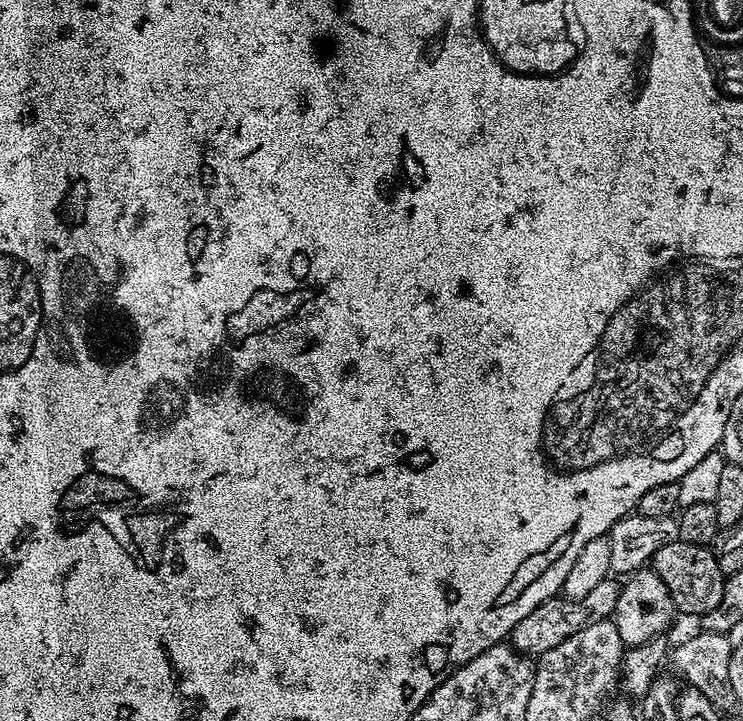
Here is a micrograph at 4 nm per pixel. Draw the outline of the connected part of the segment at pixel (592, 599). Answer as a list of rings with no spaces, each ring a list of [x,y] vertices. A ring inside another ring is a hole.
[[[615,579],[603,580],[581,600],[569,600],[557,594],[551,600],[542,602],[534,610],[530,610],[530,614],[526,614],[526,618],[522,618],[518,626],[514,626],[514,630],[510,633],[512,647],[521,654],[538,658],[546,650],[558,646],[558,642],[568,638],[570,634],[578,634],[578,630],[586,626],[609,619],[615,613],[621,589],[621,585],[615,584],[613,580]]]

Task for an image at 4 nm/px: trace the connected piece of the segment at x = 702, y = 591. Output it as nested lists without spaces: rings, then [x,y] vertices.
[[[674,538],[652,556],[651,571],[656,572],[662,582],[666,582],[666,590],[670,590],[670,598],[674,598],[674,606],[681,617],[703,618],[710,610],[714,610],[714,606],[722,602],[726,574],[720,568],[717,553],[712,553],[712,550],[702,544],[691,544]]]

